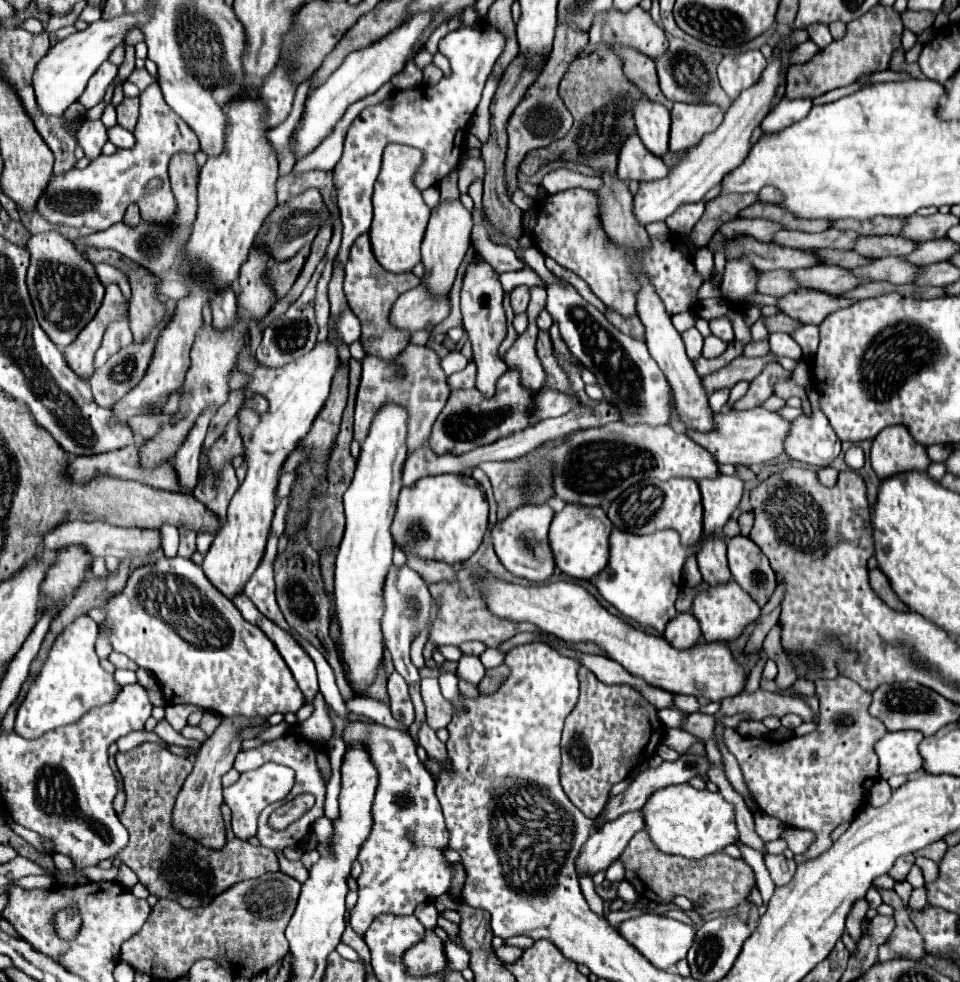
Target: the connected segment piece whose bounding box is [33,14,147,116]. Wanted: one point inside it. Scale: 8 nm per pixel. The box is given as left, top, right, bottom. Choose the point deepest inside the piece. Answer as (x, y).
(61, 75)

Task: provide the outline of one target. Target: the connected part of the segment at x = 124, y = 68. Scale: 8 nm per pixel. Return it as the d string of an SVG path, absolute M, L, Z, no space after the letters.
M125 46L125 62L119 66L117 80L125 82L131 72L133 72L133 46Z

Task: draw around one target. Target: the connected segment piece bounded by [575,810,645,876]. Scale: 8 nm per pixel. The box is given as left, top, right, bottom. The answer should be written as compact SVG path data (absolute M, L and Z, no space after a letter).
M641 810L627 812L617 820L603 824L603 828L595 830L591 838L581 848L575 868L579 876L593 876L601 870L607 870L627 848L629 840L635 832L643 830L645 822Z

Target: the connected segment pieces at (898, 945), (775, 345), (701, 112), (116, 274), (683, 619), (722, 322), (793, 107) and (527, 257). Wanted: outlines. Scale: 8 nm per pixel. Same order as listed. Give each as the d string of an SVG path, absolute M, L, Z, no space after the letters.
M877 888L877 892L881 894L883 902L887 902L889 906L895 908L895 920L897 926L893 930L893 934L889 936L887 944L889 948L899 956L899 958L913 958L923 962L925 958L925 950L923 950L923 940L919 936L919 932L915 930L909 914L905 912L905 906L901 902L901 898L893 892L893 890L885 890L885 888Z
M783 332L771 334L769 346L771 346L771 352L777 354L777 356L789 356L793 360L801 358L801 348L799 348L797 342L793 342L793 338L789 334L783 334Z
M675 102L671 110L671 140L669 148L673 152L691 148L701 140L703 134L713 132L721 120L725 110L717 104L685 104Z
M95 264L95 268L97 268L97 274L99 274L99 278L101 278L103 284L117 282L119 288L121 288L121 292L123 292L123 296L125 296L125 300L127 300L127 302L131 300L129 282L127 282L127 278L125 278L117 268L113 268L113 266L109 266L109 264Z
M679 612L665 628L663 636L675 646L675 648L689 648L689 644L695 644L701 638L699 622L691 612Z
M715 318L709 322L709 328L711 328L711 334L721 338L723 342L733 342L733 328L731 328L731 322L727 318Z
M783 96L779 104L767 114L767 118L761 122L763 132L777 132L789 124L795 124L803 120L813 106L813 98L787 98Z
M529 246L529 248L523 250L523 260L525 260L525 264L529 264L539 276L543 276L545 282L553 282L555 278L553 278L553 274L549 274L549 272L545 270L543 258L545 258L545 256L543 256L535 246Z

